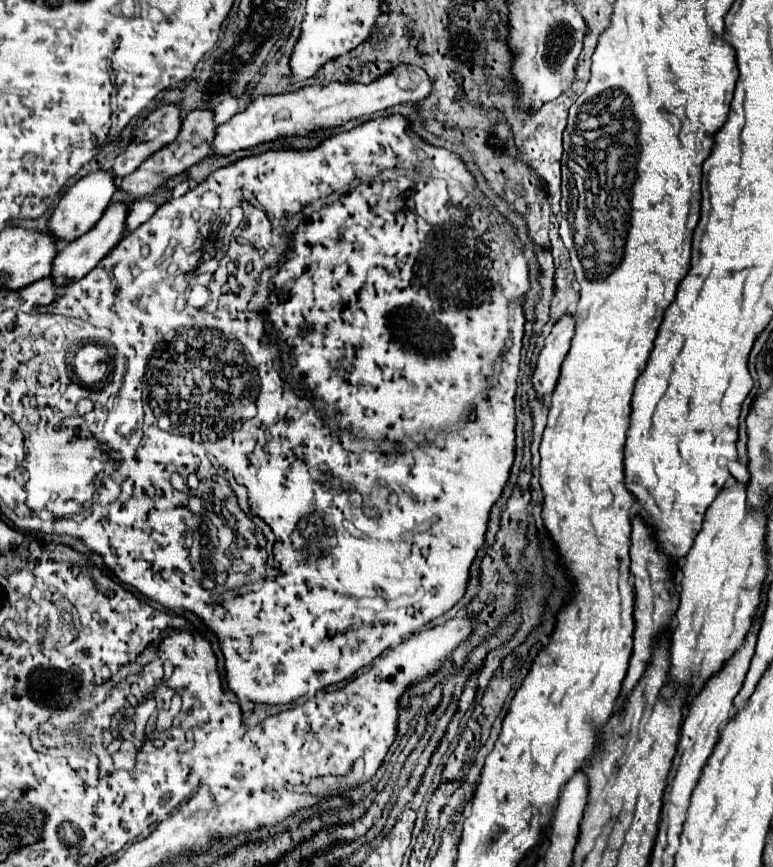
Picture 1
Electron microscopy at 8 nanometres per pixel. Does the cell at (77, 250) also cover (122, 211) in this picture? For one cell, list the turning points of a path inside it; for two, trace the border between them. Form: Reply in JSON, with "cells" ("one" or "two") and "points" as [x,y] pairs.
{"cells":"one","points":[[102,233]]}

